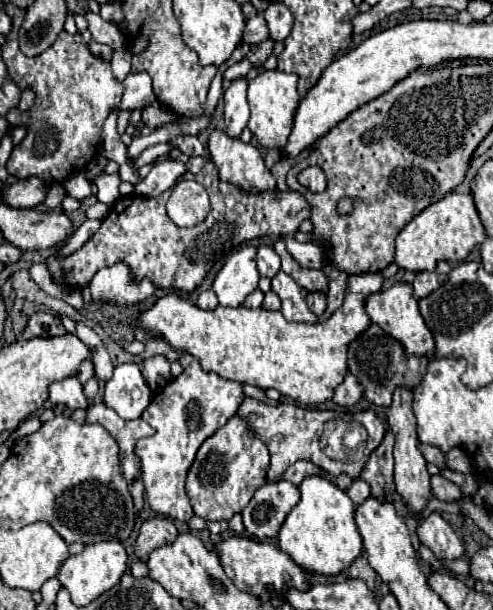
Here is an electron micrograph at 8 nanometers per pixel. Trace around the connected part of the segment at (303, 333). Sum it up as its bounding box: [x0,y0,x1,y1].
[130,273,384,405]

